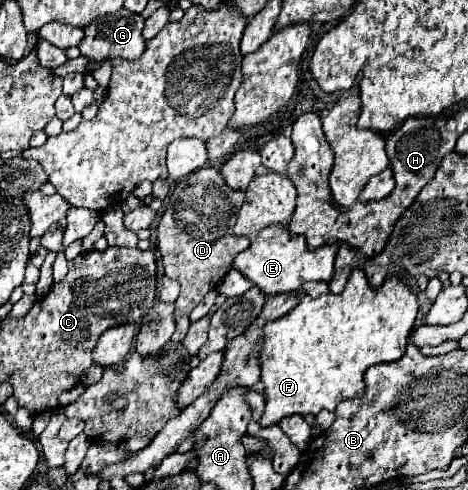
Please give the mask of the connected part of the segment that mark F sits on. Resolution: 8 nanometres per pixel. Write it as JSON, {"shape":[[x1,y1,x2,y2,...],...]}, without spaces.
{"shape":[[355,269,349,275,349,281,341,295,329,293,319,295,317,299,311,299,307,295,291,313,287,313,287,317,267,323,263,327,263,349,259,351,261,383,265,387,265,411,261,417,261,425,275,425,283,417,289,417,293,413,317,415,323,409,333,411,345,399,363,397,365,371,375,363,391,363,403,357,407,337,417,317,417,309,417,297,399,279,389,277,381,289,373,291,367,285,365,273,361,269]]}

